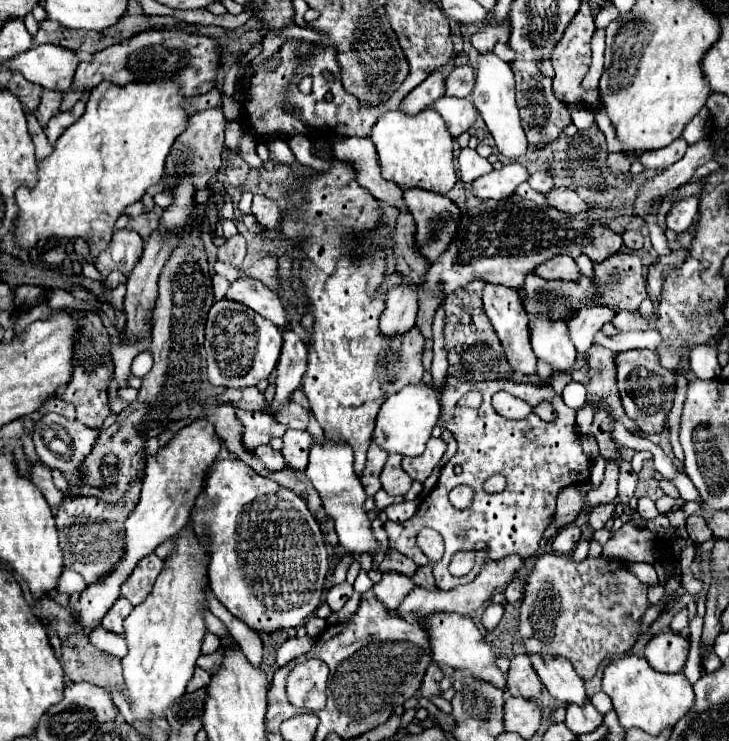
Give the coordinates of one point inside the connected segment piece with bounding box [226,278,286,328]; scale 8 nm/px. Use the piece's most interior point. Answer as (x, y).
(252, 293)

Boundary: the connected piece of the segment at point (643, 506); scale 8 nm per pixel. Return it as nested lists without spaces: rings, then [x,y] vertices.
[[[640,498],[640,500],[638,500],[638,508],[636,508],[636,512],[638,512],[642,518],[646,518],[646,520],[652,520],[652,518],[660,516],[656,504],[654,504],[650,498]]]

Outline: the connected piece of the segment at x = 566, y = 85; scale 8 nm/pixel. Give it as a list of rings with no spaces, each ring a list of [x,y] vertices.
[[[582,2],[578,14],[568,24],[562,40],[552,50],[552,66],[554,66],[554,72],[556,72],[552,88],[554,88],[556,98],[560,98],[560,102],[564,102],[564,104],[578,104],[582,108],[600,106],[598,92],[584,92],[580,88],[582,76],[588,72],[588,66],[590,66],[590,38],[592,38],[594,30],[596,30],[596,26],[594,26],[594,18],[590,14],[590,6],[588,6],[588,2]]]

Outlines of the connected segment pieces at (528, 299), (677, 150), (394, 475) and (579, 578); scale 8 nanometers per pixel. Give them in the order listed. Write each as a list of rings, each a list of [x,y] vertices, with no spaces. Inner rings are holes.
[[[620,252],[612,254],[608,262],[592,262],[594,264],[594,276],[580,274],[580,282],[560,282],[560,280],[544,280],[536,274],[528,274],[524,280],[524,286],[520,288],[520,298],[526,314],[546,314],[546,318],[552,320],[564,320],[568,322],[572,316],[578,314],[580,304],[586,304],[588,300],[596,302],[598,306],[608,306],[610,310],[628,310],[636,312],[640,302],[648,298],[646,292],[646,280],[644,272],[646,266],[642,264],[642,258],[636,252]]]
[[[678,138],[674,140],[670,146],[666,148],[660,148],[660,150],[654,150],[650,154],[640,154],[640,162],[644,168],[652,168],[652,170],[664,170],[668,166],[672,166],[676,160],[680,160],[686,152],[688,144],[684,138]]]
[[[390,454],[386,466],[380,474],[382,488],[390,496],[404,496],[410,490],[410,484],[412,484],[412,478],[408,478],[408,474],[400,466],[400,460],[402,460],[402,454]]]
[[[552,552],[538,556],[520,608],[520,636],[526,654],[566,658],[582,680],[594,678],[604,660],[622,656],[638,640],[640,618],[650,606],[646,588],[620,560],[576,562],[570,554]]]

